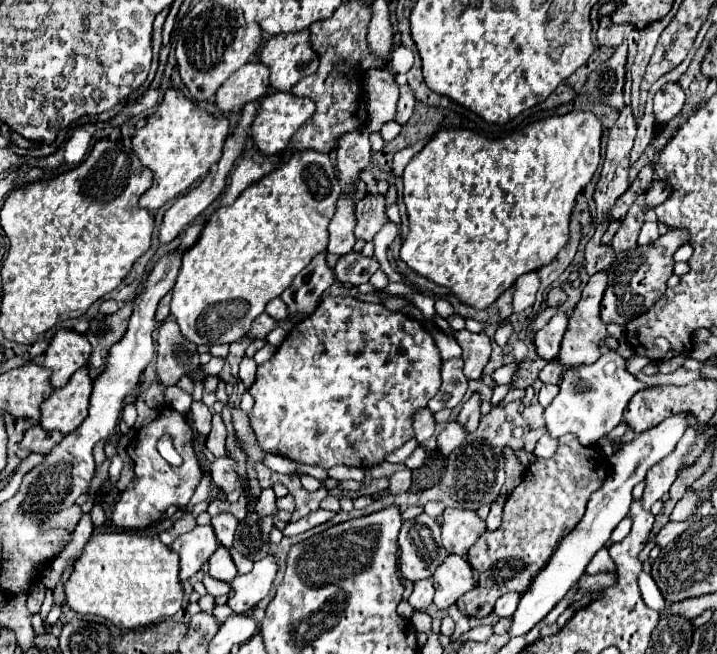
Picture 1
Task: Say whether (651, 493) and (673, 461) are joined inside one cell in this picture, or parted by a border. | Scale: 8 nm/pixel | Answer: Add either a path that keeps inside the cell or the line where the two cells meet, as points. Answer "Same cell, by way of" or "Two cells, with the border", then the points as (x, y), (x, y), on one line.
Same cell, by way of (669, 478)

